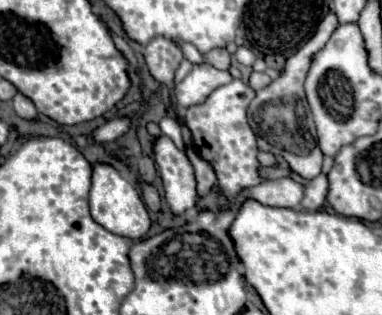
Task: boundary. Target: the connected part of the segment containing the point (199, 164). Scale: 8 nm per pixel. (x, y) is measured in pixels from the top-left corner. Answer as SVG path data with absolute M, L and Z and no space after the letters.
M188 148L186 154L194 166L194 174L198 182L198 196L206 196L212 190L212 186L216 184L216 172L194 148Z

